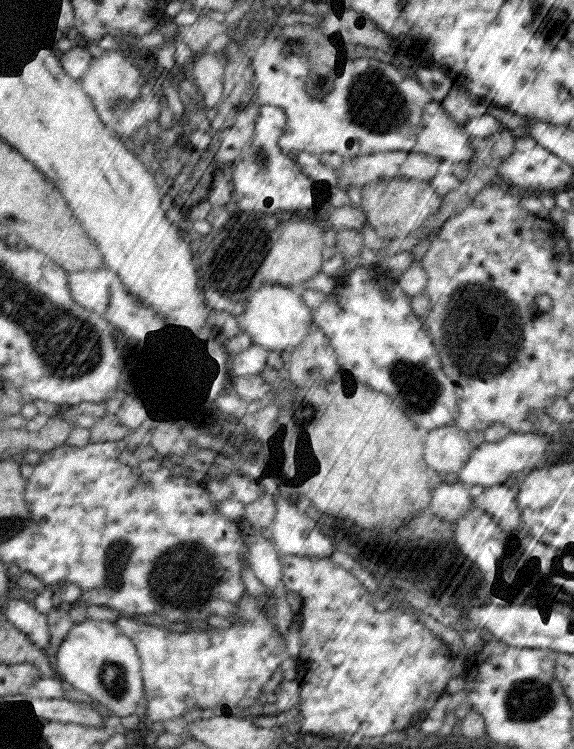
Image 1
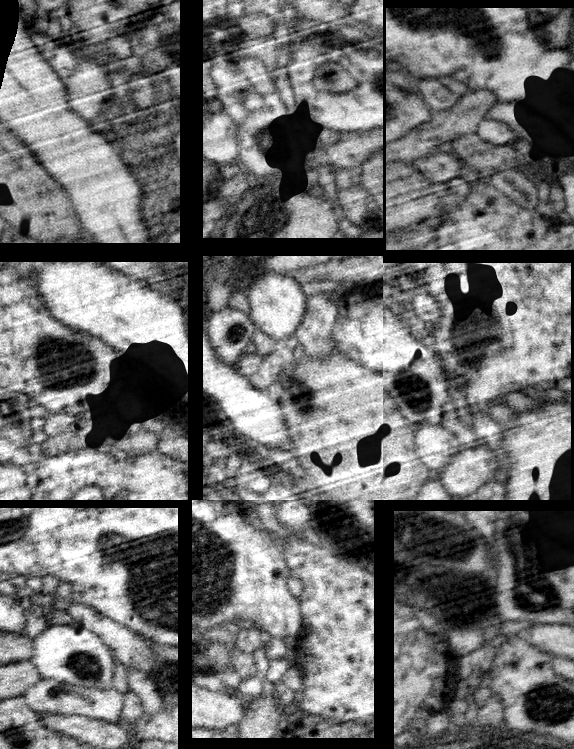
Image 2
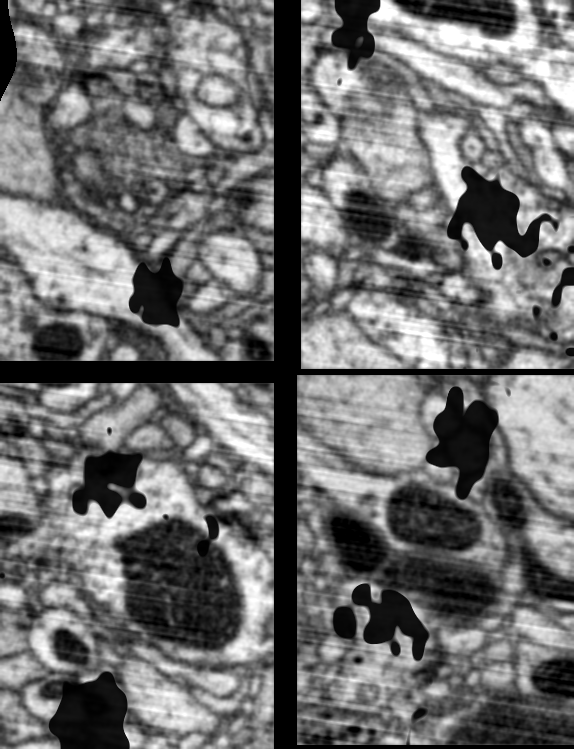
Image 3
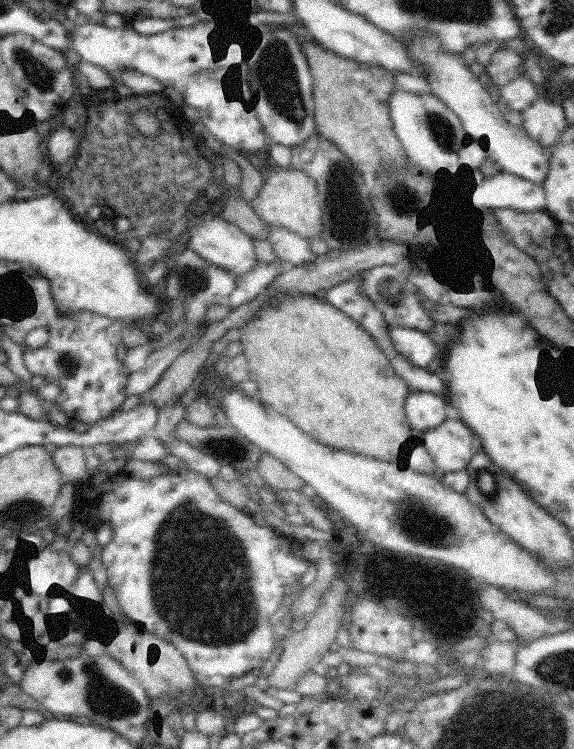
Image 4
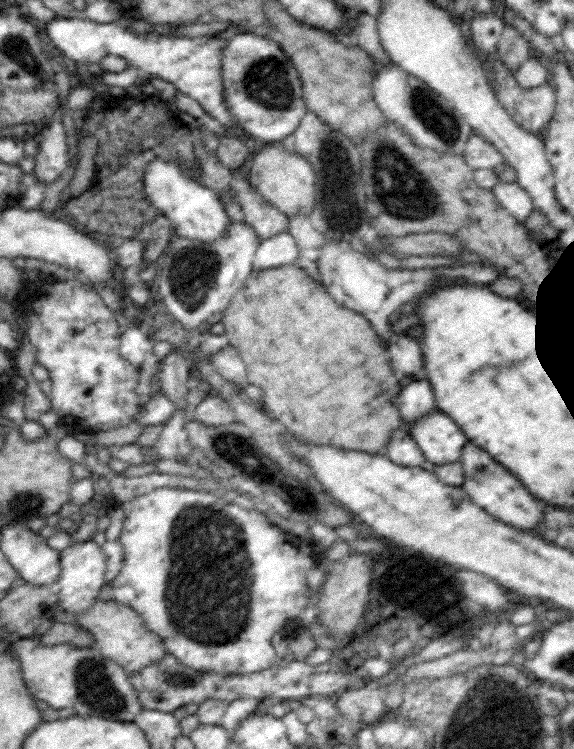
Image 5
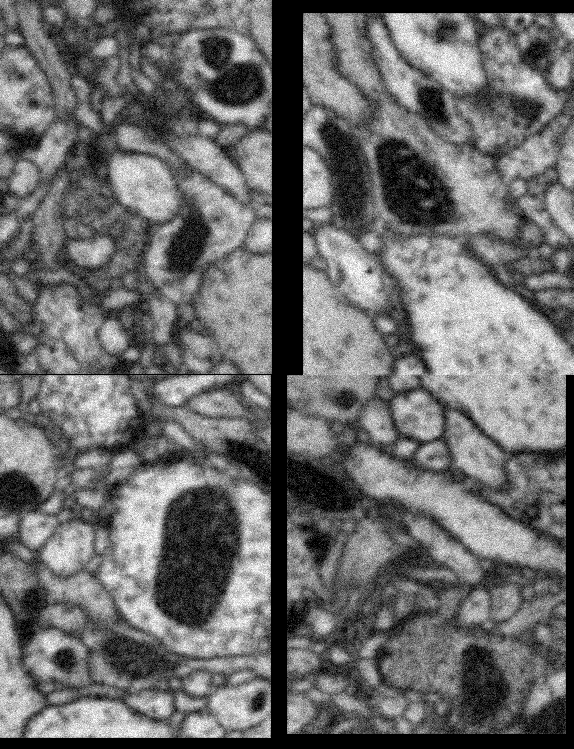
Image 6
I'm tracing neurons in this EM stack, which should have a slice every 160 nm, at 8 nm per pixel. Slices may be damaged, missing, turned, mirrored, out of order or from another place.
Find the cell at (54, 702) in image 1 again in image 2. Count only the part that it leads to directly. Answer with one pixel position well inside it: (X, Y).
(110, 738)

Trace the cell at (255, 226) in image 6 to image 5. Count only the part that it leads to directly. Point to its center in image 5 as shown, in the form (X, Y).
(276, 253)

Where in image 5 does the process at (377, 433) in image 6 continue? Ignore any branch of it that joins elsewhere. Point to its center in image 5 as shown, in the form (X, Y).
(402, 449)

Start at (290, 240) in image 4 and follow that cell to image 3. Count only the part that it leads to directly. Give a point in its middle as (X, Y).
(321, 268)

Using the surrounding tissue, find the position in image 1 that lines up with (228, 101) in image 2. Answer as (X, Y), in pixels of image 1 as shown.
(217, 113)

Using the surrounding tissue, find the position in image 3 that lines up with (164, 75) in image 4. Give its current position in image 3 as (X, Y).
(151, 61)

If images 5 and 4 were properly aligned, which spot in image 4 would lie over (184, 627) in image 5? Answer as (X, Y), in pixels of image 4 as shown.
(184, 627)

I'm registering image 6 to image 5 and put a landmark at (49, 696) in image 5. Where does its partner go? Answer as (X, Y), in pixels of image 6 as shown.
(32, 685)

